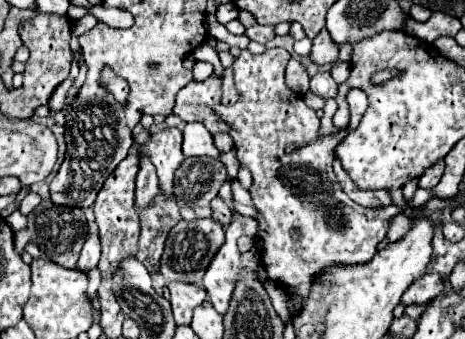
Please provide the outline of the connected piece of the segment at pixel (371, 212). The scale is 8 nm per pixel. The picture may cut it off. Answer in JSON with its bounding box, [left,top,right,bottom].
[174,47,432,305]

